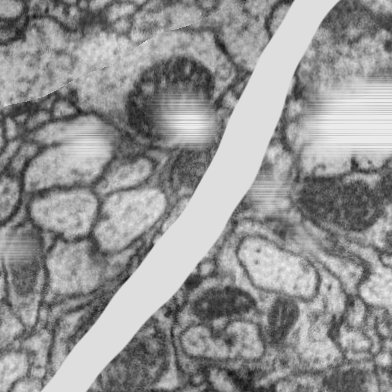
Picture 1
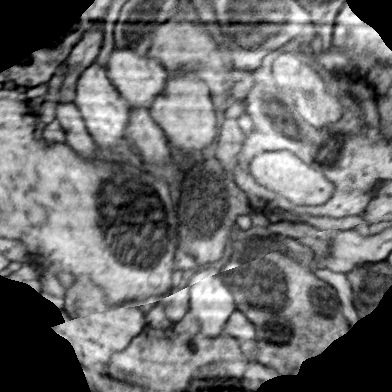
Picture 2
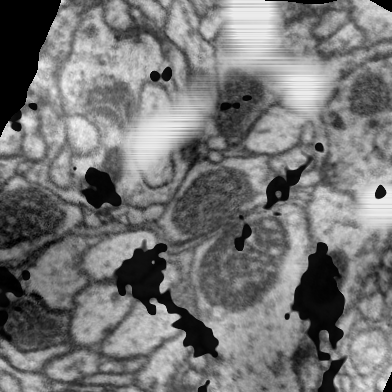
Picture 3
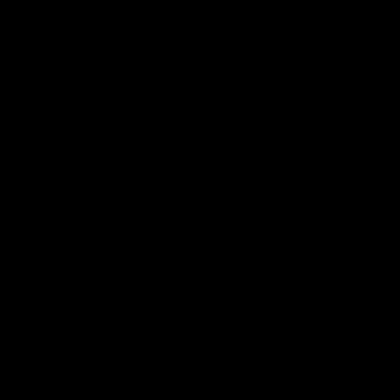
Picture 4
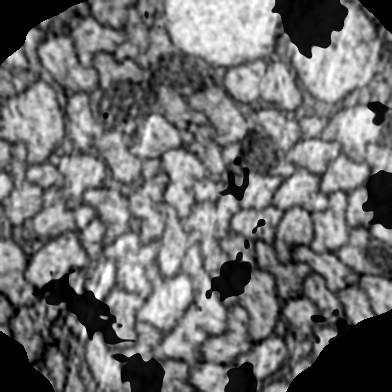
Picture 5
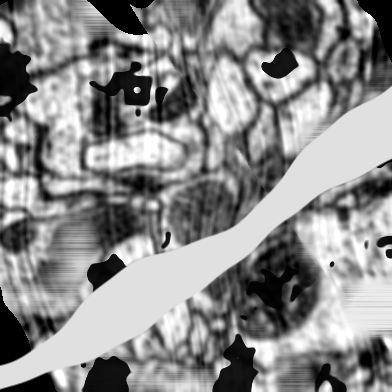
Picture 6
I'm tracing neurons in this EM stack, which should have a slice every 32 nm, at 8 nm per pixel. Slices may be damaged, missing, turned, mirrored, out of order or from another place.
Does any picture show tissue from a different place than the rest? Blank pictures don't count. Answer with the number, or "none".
5

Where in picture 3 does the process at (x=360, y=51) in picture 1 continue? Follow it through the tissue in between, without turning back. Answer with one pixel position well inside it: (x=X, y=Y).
(x=384, y=143)

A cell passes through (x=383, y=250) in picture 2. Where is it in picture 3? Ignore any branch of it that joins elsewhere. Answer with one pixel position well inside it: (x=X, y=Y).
(x=181, y=29)

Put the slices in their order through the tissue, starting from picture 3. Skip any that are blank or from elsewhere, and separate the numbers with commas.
3, 6, 1, 2

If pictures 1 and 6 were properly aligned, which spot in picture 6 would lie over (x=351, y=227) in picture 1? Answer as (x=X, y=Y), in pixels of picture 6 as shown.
(x=72, y=223)

